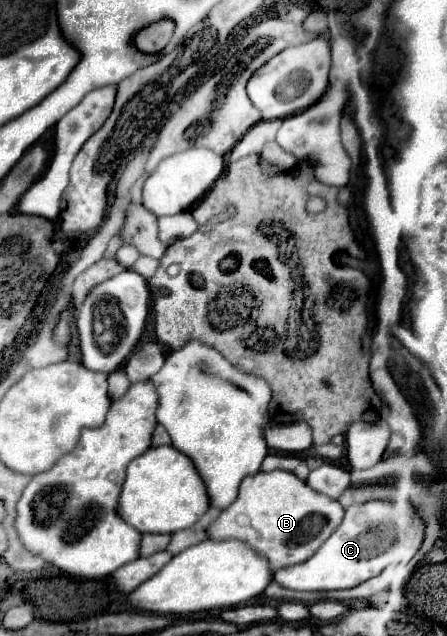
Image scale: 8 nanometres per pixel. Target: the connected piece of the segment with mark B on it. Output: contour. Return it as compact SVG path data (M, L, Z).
M257 472L241 482L237 500L209 526L209 538L245 540L253 550L269 558L275 572L311 558L339 526L343 514L345 510L337 500L313 490L293 472Z

